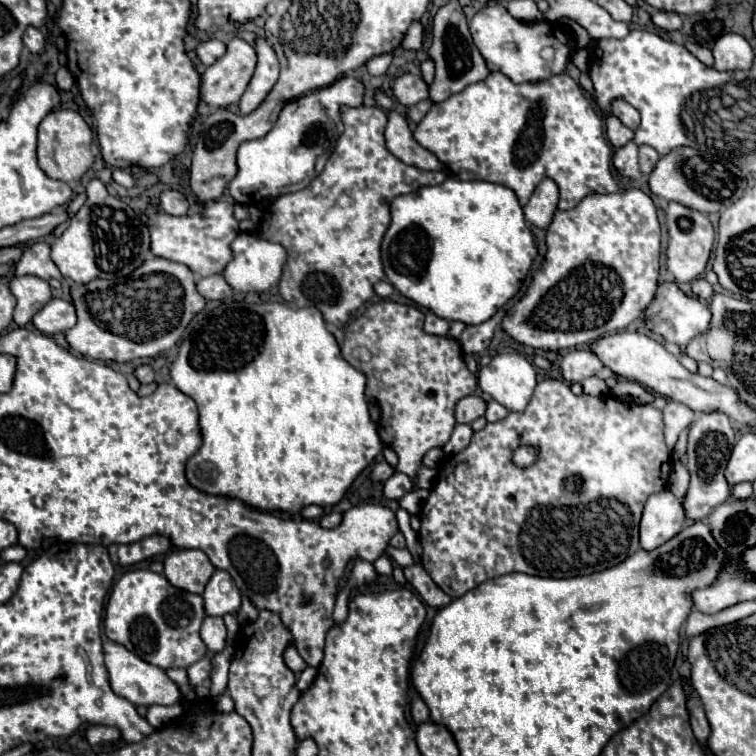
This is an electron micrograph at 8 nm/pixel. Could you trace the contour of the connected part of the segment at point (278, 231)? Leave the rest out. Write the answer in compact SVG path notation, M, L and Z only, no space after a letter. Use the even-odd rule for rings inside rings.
M343 107L341 115L345 123L345 133L337 139L337 147L331 153L325 171L319 177L315 177L307 189L277 197L269 207L259 229L259 235L263 239L283 245L289 255L279 281L281 297L287 303L293 303L295 307L317 307L323 313L323 319L337 327L343 327L349 321L349 317L367 299L371 299L373 285L385 277L379 247L391 223L389 215L391 199L395 199L397 195L407 195L411 191L417 191L419 187L439 185L447 177L443 171L427 173L417 167L405 165L387 151L383 137L387 125L387 113L381 107L359 107L359 109Z

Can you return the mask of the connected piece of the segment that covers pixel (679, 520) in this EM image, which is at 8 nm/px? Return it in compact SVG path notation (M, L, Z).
M671 491L655 493L647 499L639 525L641 547L653 551L673 539L685 527L683 503Z

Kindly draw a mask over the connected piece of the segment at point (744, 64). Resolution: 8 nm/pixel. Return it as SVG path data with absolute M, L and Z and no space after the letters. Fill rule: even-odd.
M725 33L713 45L713 59L713 67L717 71L749 69L753 61L753 49L741 35Z

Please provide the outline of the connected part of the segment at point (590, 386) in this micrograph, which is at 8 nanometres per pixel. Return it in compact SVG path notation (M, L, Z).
M589 377L581 385L583 385L583 393L587 393L587 395L597 395L597 397L599 395L609 395L609 387L599 377Z

